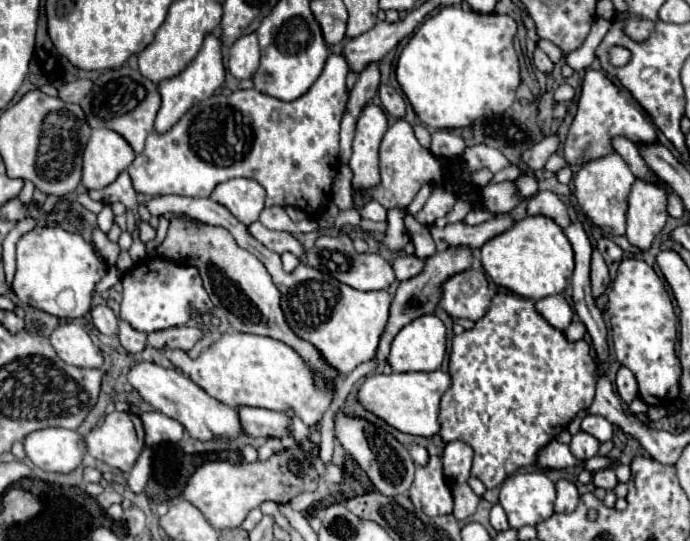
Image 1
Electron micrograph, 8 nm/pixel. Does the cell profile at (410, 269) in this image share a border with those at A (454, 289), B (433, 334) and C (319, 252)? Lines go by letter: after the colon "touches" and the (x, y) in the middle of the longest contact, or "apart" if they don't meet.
A: apart
B: apart
C: touches (394, 273)

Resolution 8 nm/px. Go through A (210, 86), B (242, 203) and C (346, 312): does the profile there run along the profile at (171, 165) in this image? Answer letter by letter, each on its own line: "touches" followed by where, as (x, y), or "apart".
A: touches (186, 112)
B: touches (245, 178)
C: touches (178, 194)

